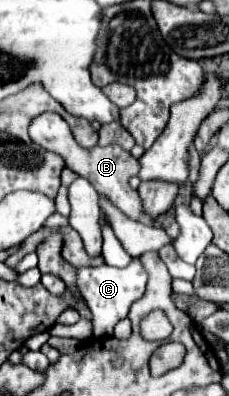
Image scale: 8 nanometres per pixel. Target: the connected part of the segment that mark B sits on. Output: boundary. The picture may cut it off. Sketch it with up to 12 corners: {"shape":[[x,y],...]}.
{"shape":[[58,113],[30,123],[30,137],[58,153],[130,219],[156,225],[128,181],[138,159],[120,145],[82,147]]}

